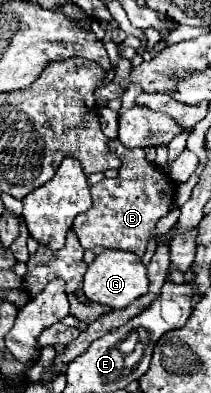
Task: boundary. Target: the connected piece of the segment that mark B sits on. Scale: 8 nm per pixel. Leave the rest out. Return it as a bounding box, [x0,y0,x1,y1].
[74,139,176,255]

